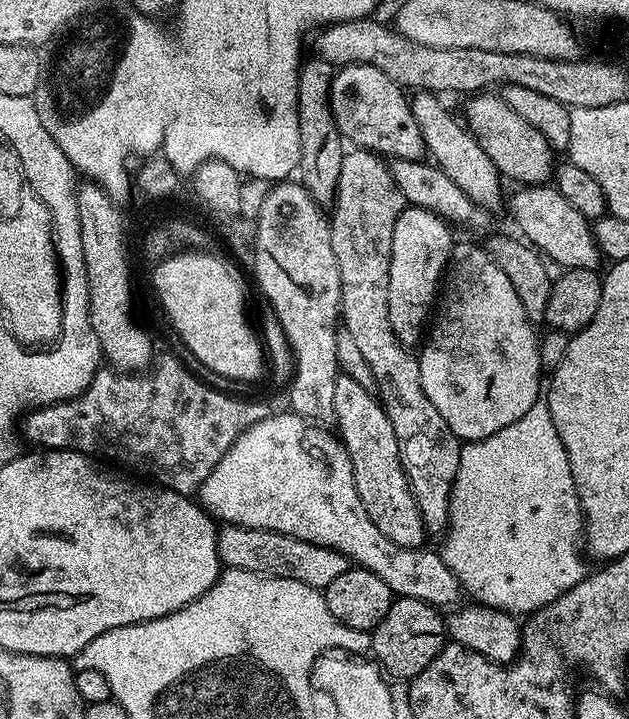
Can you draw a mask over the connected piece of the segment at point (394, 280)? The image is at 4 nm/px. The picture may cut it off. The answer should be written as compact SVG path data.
M405 207L404 212L396 219L390 254L388 301L392 329L405 346L421 343L426 321L437 303L454 247L452 232L448 228L451 228L449 221L425 208Z

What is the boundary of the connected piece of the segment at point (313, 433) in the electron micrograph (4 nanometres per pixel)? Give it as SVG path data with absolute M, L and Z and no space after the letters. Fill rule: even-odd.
M291 410L280 412L277 416L265 415L264 419L251 424L228 447L226 454L222 454L214 470L210 470L210 474L202 482L198 500L204 511L224 524L274 530L278 534L302 538L302 542L314 542L318 546L338 550L353 565L378 574L378 578L382 578L382 582L386 582L386 586L390 586L396 596L418 598L440 610L459 605L460 596L462 597L460 583L450 566L446 566L439 551L431 552L431 547L428 546L398 546L390 542L390 538L386 538L386 534L382 534L382 530L378 530L374 522L370 522L370 514L366 514L366 506L362 506L362 498L358 498L358 486L354 486L350 454L344 449L339 435L332 433L331 436L324 428L327 427L305 420Z

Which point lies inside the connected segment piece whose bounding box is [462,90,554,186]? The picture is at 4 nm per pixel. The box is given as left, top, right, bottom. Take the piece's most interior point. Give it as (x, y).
(518, 151)

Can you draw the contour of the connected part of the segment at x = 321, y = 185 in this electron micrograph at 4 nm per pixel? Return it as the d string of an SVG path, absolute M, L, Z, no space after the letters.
M316 56L301 63L298 78L296 99L300 144L298 176L307 192L321 206L331 205L335 201L338 171L341 170L341 158L344 153L344 139L334 122L331 105L332 77L335 73L335 65L326 62L322 56Z

